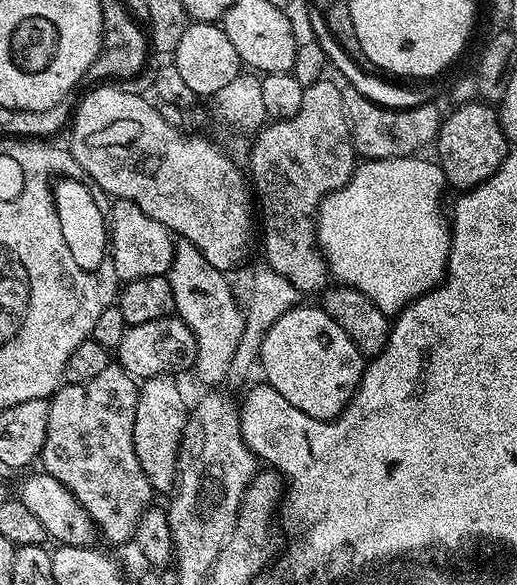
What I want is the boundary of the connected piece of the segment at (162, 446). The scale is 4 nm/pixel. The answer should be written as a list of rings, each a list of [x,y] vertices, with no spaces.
[[[158,375],[142,380],[137,397],[137,413],[133,417],[133,449],[137,449],[137,461],[149,477],[152,492],[174,492],[179,477],[179,446],[187,424],[189,409],[181,401],[176,376]]]

